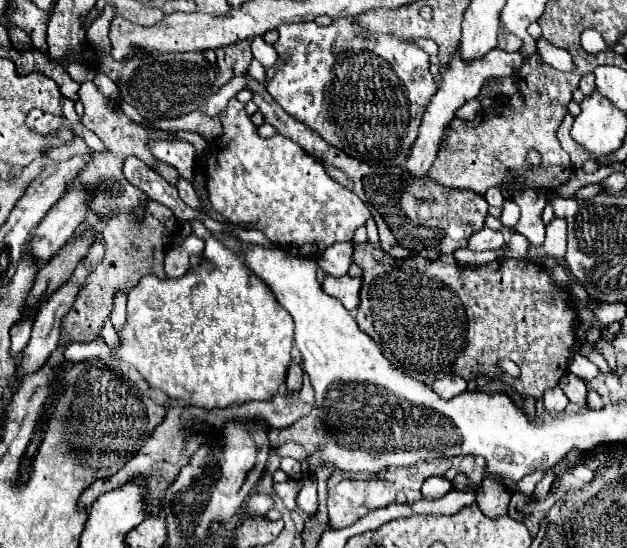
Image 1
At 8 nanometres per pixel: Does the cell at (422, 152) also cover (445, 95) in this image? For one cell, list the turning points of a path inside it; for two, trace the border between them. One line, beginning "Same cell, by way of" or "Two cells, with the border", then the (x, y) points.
Same cell, by way of (433, 125)

